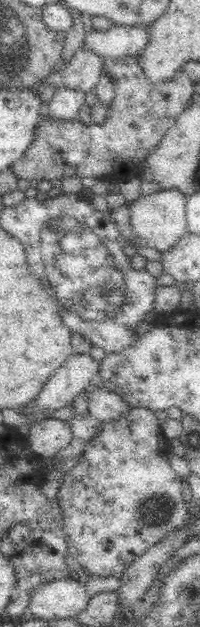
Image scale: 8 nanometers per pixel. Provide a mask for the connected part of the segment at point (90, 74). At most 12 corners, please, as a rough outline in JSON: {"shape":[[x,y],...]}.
{"shape":[[80,46],[61,71],[40,84],[96,90],[103,58]]}

